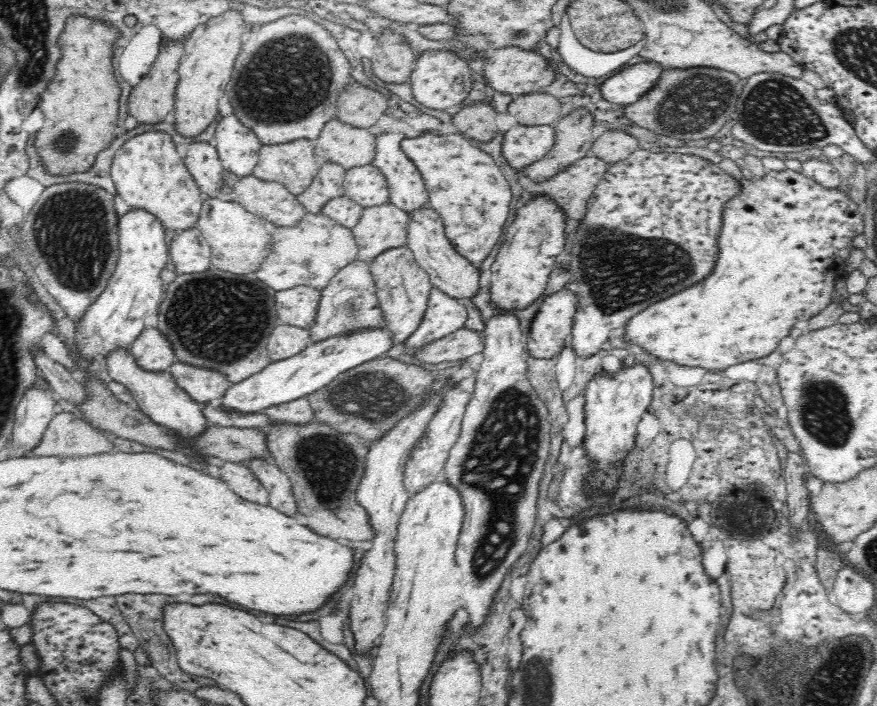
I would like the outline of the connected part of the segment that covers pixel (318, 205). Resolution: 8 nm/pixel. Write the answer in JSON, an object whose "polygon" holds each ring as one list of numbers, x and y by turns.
{"polygon":[[322,160,308,190,297,195,297,198,307,212,321,212,322,206,331,198,345,194,342,184,344,175,345,168,343,166,336,162]]}

